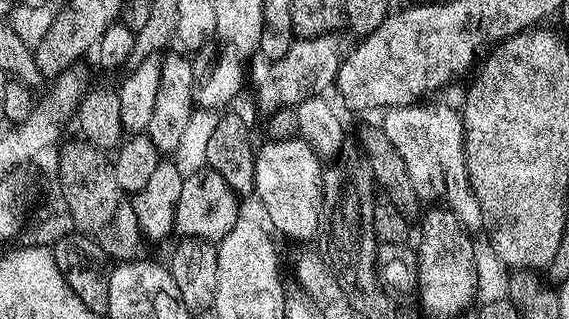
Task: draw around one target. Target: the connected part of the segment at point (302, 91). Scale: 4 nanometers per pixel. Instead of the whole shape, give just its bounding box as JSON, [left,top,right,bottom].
[258,36,342,114]

